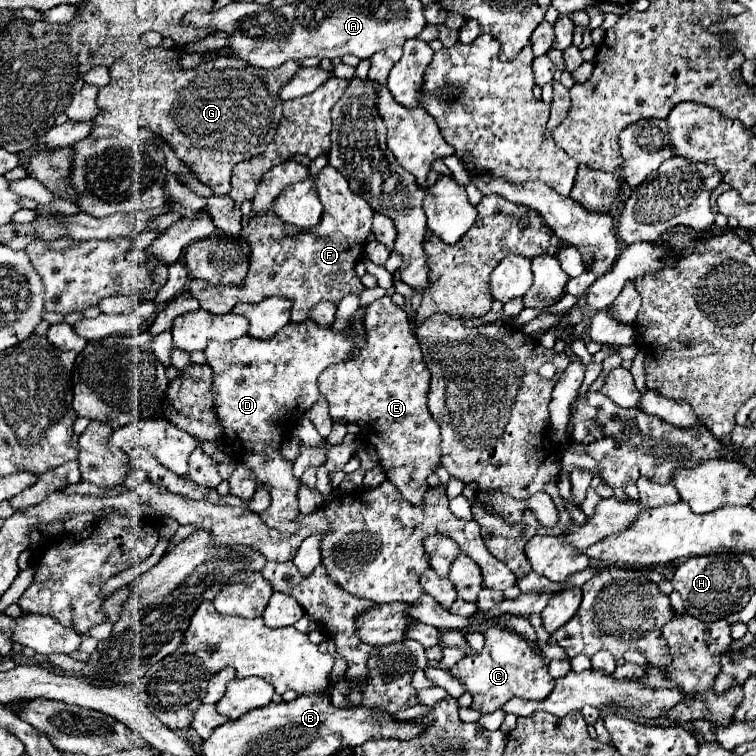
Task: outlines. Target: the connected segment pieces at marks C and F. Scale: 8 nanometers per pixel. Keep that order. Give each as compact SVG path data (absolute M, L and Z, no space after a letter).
M492 624L486 629L484 637L484 648L480 652L464 656L450 668L450 674L456 676L472 694L474 710L480 714L490 714L500 710L514 696L524 700L544 700L554 690L556 682L548 674L548 662L544 656L536 654L522 636L508 630L504 624Z
M282 162L264 174L262 184L252 200L252 210L256 212L256 216L248 224L244 224L240 238L242 244L248 244L252 248L248 274L244 276L242 284L228 286L210 286L206 280L190 280L188 292L200 302L200 308L212 314L226 314L228 308L234 308L238 302L262 302L270 296L286 296L294 302L292 322L302 322L308 320L308 312L316 302L330 300L338 304L346 294L360 294L364 290L358 274L354 272L354 264L362 258L374 212L362 196L350 190L348 180L338 170L326 166L316 178L318 198L324 206L320 226L302 230L298 236L286 236L284 222L268 212L274 198L286 186L302 182L306 178L308 168L298 162Z

